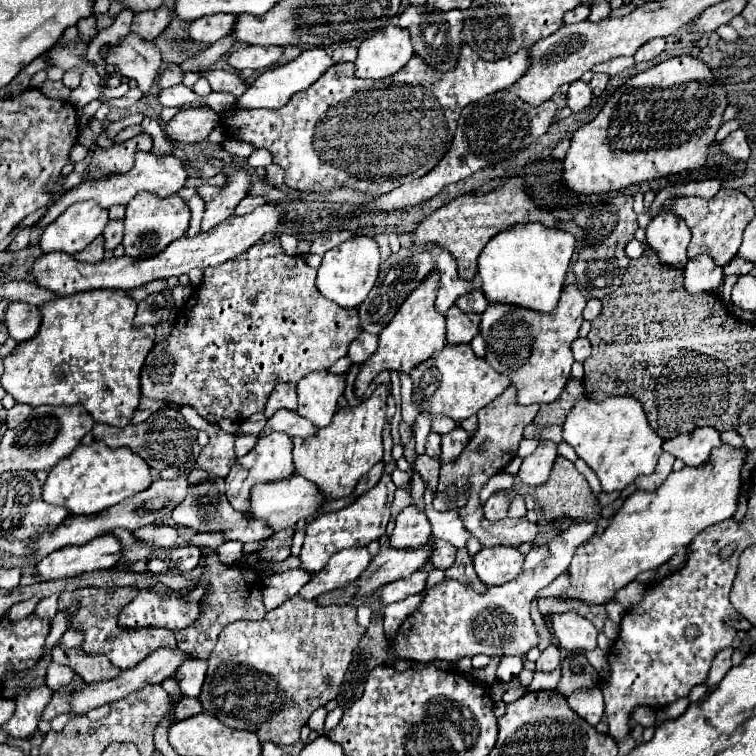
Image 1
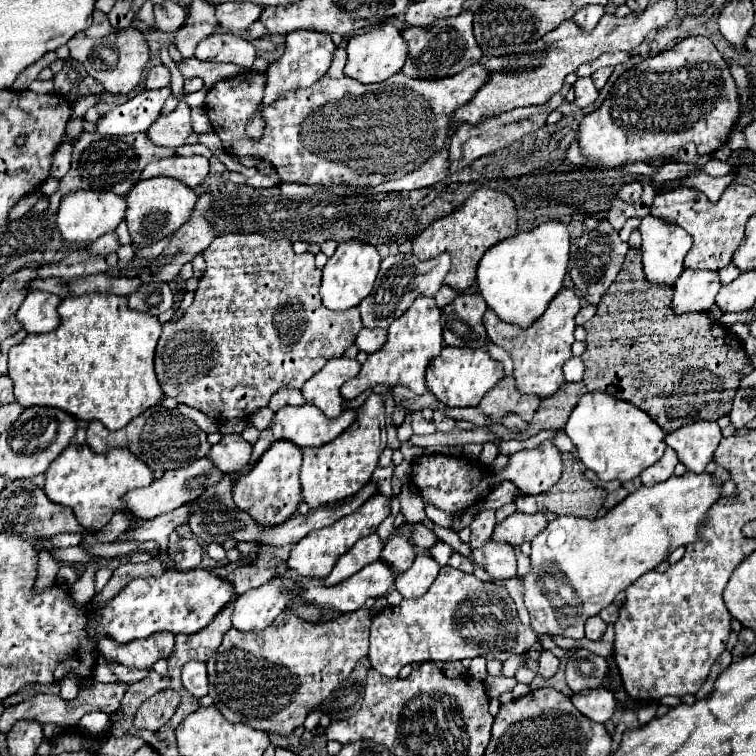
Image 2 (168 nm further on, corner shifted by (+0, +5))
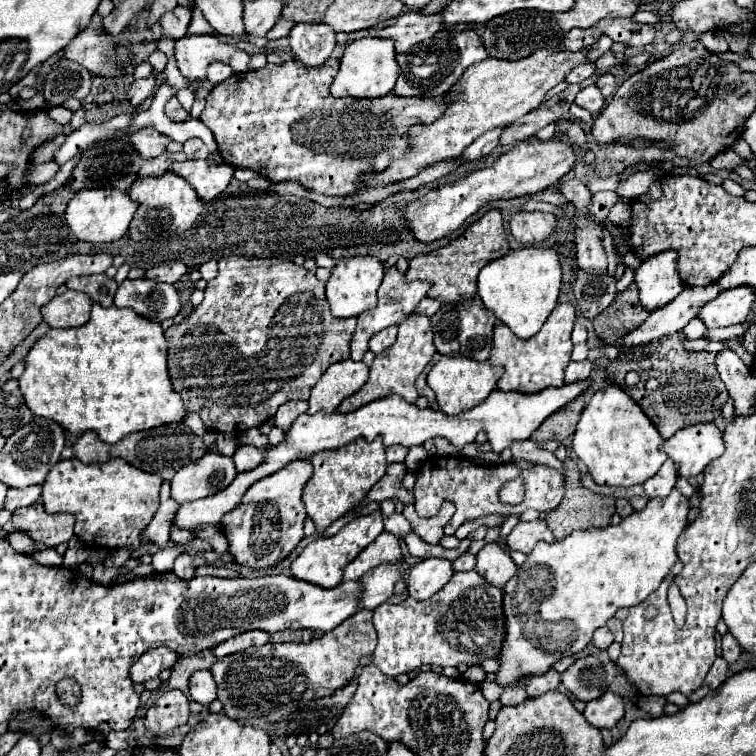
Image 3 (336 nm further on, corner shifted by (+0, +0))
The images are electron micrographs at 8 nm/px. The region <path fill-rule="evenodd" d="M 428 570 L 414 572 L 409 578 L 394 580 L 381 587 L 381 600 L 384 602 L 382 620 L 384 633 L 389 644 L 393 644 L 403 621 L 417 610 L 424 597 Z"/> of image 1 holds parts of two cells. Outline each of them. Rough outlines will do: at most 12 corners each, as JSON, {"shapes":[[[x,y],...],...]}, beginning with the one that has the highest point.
{"shapes":[[[428,570],[381,587],[384,605],[423,593]],[[424,593],[385,605],[384,633],[393,644],[403,621],[421,605]]]}

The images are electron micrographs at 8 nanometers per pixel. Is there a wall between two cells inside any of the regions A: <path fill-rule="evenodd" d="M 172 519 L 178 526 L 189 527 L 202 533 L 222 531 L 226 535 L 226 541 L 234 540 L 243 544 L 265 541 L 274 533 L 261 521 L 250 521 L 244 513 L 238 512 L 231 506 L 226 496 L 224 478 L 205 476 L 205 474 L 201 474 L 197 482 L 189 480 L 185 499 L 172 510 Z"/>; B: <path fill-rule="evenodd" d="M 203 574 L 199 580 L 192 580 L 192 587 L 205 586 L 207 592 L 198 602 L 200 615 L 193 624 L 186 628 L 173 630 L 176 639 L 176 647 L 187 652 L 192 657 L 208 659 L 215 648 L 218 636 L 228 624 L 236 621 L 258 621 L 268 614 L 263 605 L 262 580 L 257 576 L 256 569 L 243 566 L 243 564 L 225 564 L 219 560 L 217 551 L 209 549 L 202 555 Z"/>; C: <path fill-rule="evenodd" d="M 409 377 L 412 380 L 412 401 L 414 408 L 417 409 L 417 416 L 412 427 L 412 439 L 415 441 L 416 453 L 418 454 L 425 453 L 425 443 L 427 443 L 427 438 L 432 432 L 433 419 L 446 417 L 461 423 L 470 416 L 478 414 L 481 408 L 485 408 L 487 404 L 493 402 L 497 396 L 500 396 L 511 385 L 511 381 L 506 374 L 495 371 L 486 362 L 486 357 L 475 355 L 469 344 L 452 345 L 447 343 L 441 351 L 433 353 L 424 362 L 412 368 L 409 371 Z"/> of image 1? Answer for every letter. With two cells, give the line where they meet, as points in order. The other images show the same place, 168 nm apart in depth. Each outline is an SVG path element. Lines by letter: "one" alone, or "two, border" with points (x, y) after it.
A: one
B: one
C: one

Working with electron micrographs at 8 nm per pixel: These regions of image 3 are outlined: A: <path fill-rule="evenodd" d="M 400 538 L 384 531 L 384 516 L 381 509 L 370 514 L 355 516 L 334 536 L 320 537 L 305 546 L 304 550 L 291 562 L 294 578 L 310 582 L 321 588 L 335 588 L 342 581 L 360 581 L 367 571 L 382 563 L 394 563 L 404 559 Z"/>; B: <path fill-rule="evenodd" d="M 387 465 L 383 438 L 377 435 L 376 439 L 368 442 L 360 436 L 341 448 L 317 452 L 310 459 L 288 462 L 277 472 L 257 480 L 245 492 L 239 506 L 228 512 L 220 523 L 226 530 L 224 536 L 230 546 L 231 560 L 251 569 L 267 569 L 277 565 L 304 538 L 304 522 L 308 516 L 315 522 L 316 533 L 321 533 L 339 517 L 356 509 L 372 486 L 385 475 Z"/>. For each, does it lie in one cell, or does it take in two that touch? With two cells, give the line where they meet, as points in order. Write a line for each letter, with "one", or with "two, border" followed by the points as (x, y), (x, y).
A: two, border (384, 531), (381, 531), (343, 569), (342, 580)
B: two, border (310, 459), (312, 473), (301, 490), (301, 499), (308, 515)

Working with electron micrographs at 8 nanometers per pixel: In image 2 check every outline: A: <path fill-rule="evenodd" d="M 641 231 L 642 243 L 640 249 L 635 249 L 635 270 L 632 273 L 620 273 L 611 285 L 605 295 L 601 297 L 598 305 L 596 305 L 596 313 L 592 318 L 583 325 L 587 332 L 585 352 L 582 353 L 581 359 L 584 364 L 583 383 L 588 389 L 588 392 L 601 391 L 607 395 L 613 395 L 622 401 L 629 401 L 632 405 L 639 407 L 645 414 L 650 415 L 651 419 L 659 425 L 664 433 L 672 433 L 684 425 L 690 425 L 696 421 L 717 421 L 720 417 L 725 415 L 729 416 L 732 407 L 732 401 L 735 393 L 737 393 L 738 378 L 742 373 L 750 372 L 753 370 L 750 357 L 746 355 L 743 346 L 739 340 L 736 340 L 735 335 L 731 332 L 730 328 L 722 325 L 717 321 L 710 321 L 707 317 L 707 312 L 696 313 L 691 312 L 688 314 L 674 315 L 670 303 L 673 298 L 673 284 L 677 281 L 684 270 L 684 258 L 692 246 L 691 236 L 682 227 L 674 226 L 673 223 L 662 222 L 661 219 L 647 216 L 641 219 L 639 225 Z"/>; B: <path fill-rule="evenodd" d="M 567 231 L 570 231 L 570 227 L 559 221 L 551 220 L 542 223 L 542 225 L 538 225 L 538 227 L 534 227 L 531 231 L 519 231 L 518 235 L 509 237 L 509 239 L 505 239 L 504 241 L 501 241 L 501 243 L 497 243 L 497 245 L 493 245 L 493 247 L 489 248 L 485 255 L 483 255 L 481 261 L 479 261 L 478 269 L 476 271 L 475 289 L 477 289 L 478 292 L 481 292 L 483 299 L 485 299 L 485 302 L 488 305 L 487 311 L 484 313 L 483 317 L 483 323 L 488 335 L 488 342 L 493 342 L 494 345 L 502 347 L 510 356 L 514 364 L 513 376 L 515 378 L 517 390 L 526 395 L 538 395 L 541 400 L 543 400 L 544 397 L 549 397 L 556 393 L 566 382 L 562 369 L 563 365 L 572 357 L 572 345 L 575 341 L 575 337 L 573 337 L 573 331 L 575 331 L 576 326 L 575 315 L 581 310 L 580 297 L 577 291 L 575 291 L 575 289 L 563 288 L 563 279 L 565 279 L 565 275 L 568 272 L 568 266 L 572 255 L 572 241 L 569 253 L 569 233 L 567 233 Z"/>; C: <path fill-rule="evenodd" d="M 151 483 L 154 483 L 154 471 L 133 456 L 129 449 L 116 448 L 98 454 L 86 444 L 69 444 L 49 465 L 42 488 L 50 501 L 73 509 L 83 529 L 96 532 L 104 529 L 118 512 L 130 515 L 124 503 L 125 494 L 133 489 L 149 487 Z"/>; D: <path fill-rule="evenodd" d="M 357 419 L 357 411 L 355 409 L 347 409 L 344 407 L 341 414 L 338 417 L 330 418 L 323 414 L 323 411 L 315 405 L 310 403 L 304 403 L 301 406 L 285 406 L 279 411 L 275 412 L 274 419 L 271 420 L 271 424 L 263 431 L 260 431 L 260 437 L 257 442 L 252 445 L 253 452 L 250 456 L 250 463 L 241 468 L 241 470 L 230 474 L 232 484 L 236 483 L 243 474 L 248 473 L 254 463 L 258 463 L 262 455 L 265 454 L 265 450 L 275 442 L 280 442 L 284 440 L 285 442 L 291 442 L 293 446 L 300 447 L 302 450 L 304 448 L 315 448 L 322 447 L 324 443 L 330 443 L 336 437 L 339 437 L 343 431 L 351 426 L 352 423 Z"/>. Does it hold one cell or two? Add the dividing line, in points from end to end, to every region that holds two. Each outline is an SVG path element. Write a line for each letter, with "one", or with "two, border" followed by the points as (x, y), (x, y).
A: two, border (640, 249), (641, 269), (644, 272), (644, 276), (656, 285), (672, 286)
B: two, border (562, 287), (548, 303), (541, 316), (527, 327), (522, 328), (506, 322), (488, 308)
C: one
D: one

